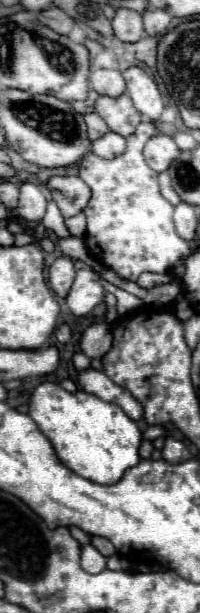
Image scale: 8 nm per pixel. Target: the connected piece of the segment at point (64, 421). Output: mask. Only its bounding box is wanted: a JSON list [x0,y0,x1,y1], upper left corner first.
[30,382,142,484]

